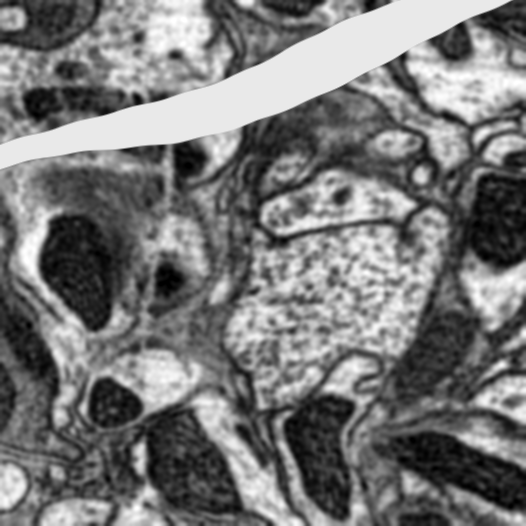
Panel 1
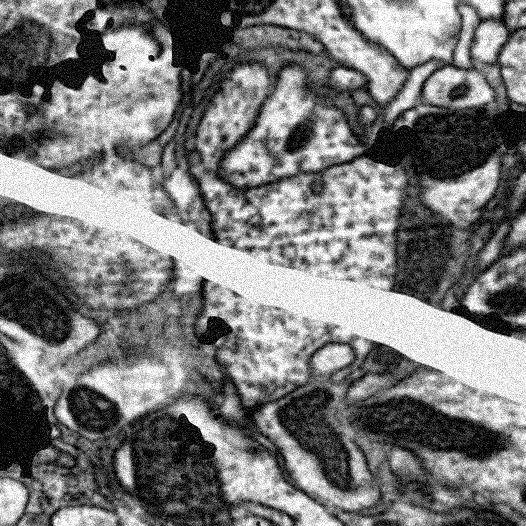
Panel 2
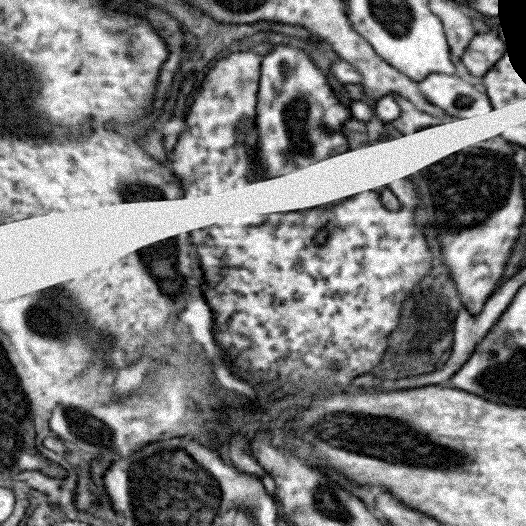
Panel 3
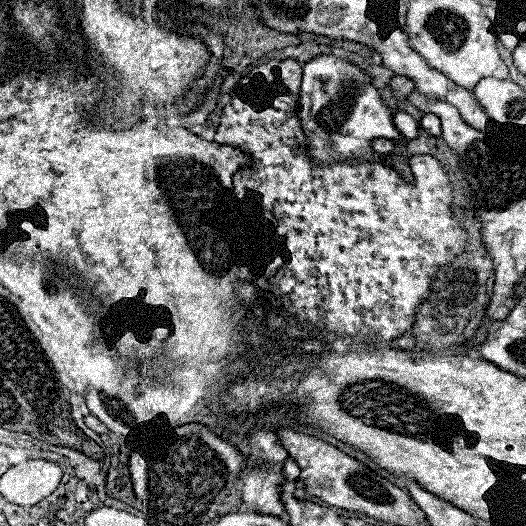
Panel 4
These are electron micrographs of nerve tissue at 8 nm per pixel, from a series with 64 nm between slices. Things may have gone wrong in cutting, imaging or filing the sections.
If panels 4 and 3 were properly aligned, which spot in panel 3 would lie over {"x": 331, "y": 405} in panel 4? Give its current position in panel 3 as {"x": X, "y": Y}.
{"x": 300, "y": 433}

